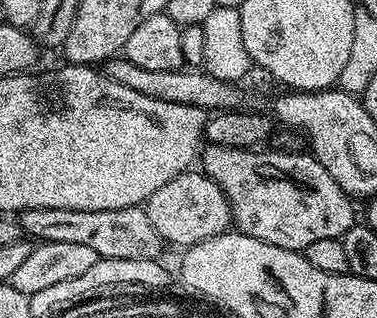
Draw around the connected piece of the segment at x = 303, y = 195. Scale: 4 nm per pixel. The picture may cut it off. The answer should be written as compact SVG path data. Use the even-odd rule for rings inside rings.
M208 144L201 153L202 172L212 177L227 196L227 201L231 204L231 220L238 232L253 239L261 239L261 243L273 243L273 247L306 251L309 243L314 243L316 239L342 239L345 231L356 224L355 209L351 206L352 198L339 188L333 175L329 175L329 171L325 171L325 167L321 167L321 163L310 152L259 152L263 151L256 151L251 147L234 149L228 145Z

